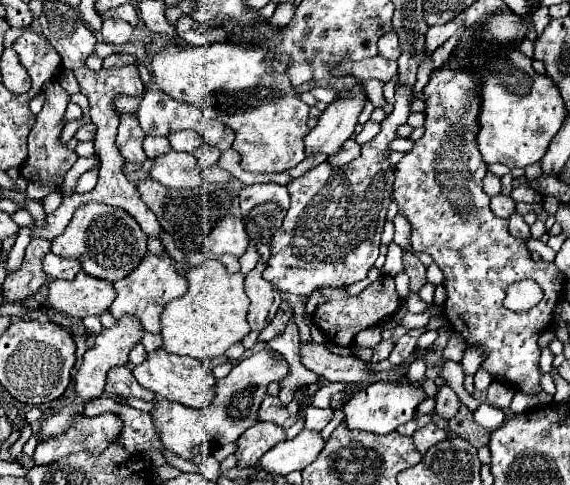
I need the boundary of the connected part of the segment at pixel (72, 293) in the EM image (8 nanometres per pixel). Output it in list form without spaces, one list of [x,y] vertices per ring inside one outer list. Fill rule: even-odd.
[[[79,271],[73,281],[51,281],[47,293],[47,305],[51,309],[79,319],[87,315],[101,315],[113,299],[115,291],[111,283],[95,279],[83,271]]]

